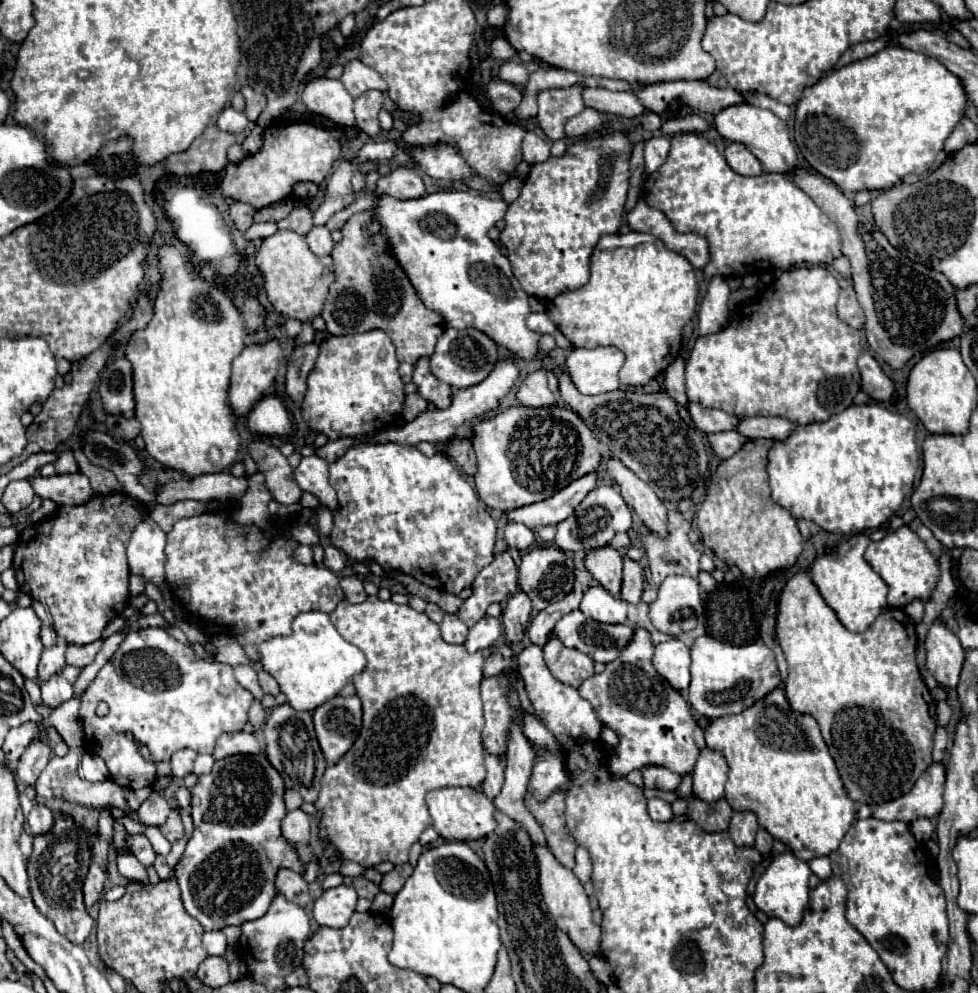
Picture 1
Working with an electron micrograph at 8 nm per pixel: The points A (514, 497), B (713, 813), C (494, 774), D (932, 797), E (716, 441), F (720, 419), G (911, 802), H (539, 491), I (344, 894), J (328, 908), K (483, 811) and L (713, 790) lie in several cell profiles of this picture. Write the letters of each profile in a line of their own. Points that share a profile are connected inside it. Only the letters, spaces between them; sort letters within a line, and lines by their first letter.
A H
B
C
D G
E
F
I J
K
L

